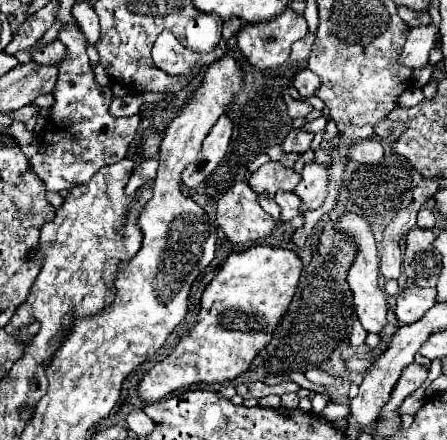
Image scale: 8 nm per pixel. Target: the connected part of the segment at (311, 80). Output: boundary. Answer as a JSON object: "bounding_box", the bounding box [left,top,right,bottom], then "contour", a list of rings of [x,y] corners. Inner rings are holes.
{"bounding_box":[293,67,321,99],"contour":[[[303,67],[301,71],[297,71],[293,75],[293,85],[301,93],[301,97],[305,97],[305,99],[315,95],[315,89],[319,87],[319,83],[321,83],[319,77],[311,69],[307,69],[307,67]]]}

